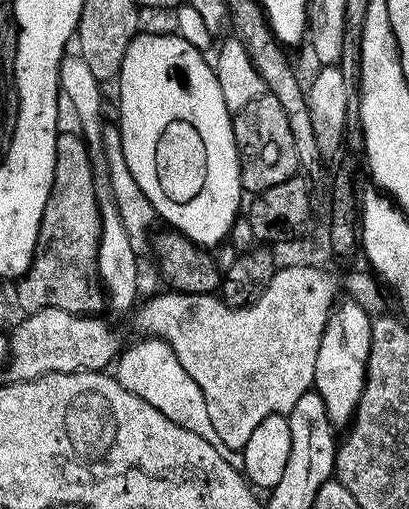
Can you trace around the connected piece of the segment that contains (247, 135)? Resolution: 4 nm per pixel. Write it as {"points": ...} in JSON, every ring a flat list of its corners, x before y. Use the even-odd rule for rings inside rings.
{"points":[[264,92,255,96,243,108,239,108,232,119,242,191,249,193,250,190,250,195,256,196,298,173,295,136,291,136,283,104,279,104,273,94]]}

